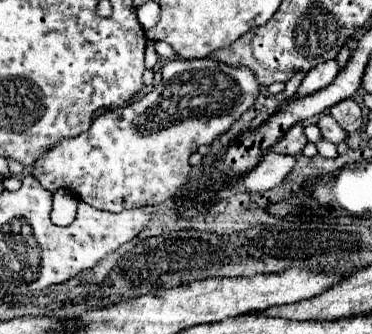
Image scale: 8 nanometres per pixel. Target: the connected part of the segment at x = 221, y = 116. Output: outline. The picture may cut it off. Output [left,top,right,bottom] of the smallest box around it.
[32,59,260,227]

